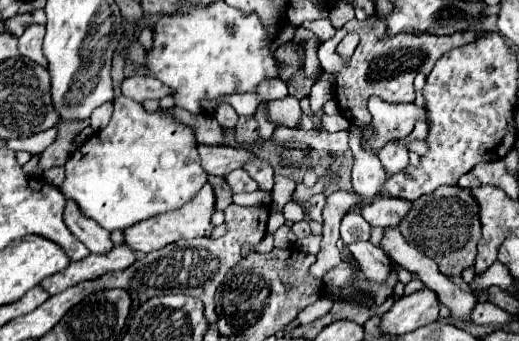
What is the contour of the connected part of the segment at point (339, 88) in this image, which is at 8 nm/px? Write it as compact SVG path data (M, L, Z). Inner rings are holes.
M370 16L364 22L360 20L350 20L342 30L338 30L334 34L334 38L326 40L320 44L318 48L318 58L322 64L322 70L326 72L336 72L336 100L338 100L338 108L340 112L348 118L348 122L364 128L370 124L370 112L368 112L368 98L370 96L378 96L384 102L390 104L408 104L414 102L414 76L420 74L430 74L430 70L434 68L436 60L442 58L448 50L456 48L456 46L464 46L474 42L480 34L484 34L484 30L464 30L464 32L454 32L450 36L432 36L432 34L398 34L394 38L386 38L384 36L386 26L382 22L382 18L378 16ZM348 32L358 32L360 34L360 44L352 56L350 62L344 62L338 54L336 54L336 46L338 42L344 38L344 34Z

